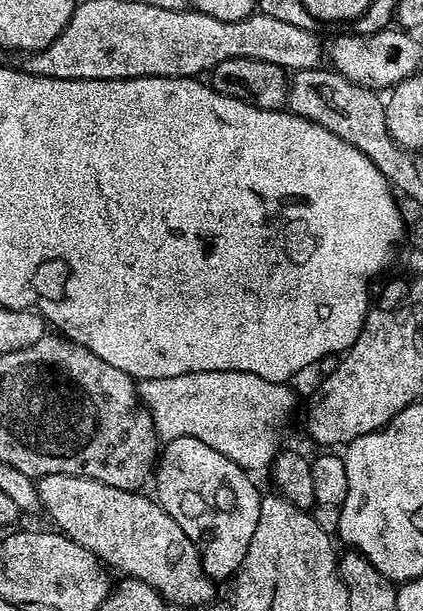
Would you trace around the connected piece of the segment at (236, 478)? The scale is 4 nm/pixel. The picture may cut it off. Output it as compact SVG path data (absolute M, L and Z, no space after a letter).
M176 436L176 440L161 447L158 455L152 475L156 501L184 528L184 536L196 543L206 575L215 580L233 579L244 556L248 556L248 544L252 544L263 499L250 478L253 477L228 460L228 456L208 448L196 436Z

